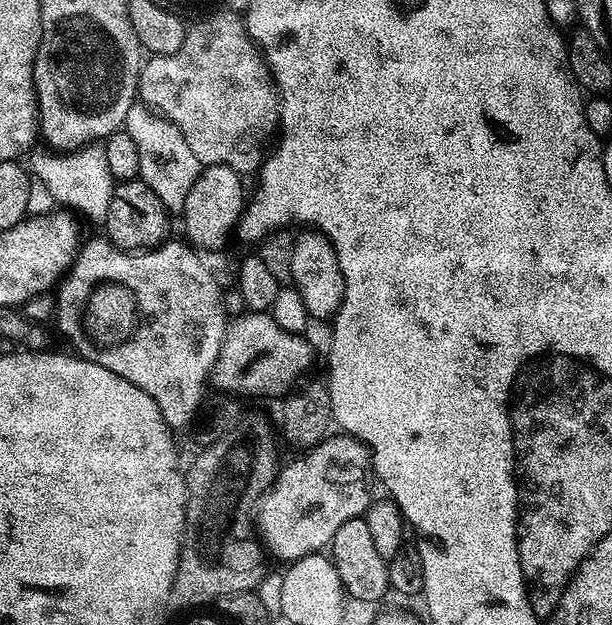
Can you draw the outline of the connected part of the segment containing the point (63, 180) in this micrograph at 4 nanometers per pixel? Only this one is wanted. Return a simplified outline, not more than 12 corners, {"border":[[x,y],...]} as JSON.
{"border":[[103,148],[31,154],[59,206],[102,223],[113,187]]}

